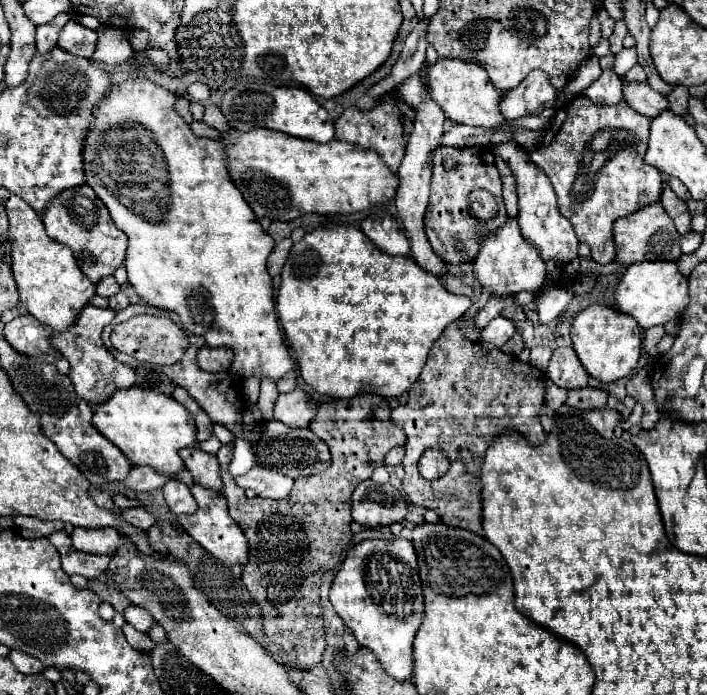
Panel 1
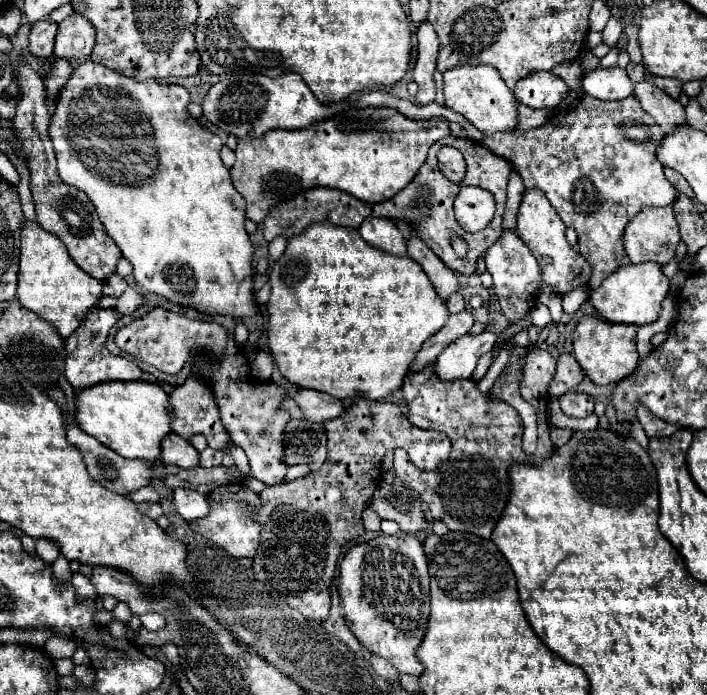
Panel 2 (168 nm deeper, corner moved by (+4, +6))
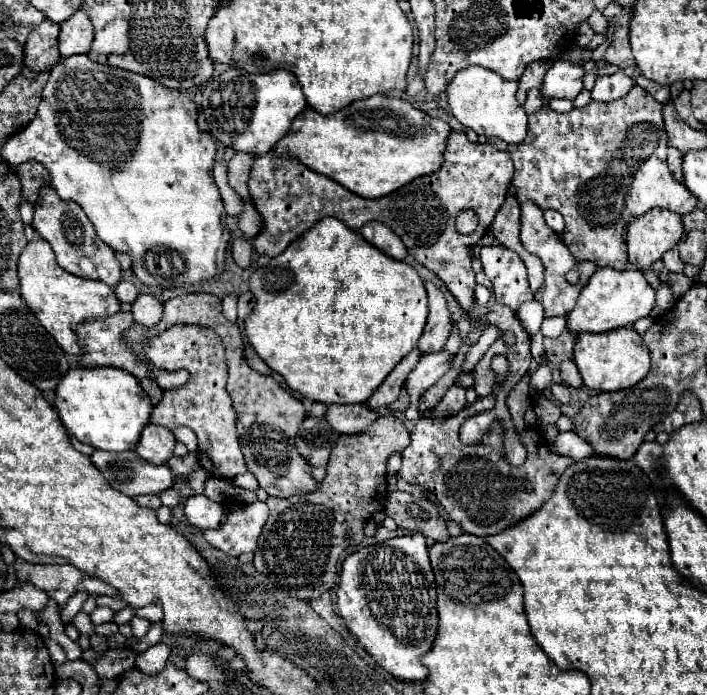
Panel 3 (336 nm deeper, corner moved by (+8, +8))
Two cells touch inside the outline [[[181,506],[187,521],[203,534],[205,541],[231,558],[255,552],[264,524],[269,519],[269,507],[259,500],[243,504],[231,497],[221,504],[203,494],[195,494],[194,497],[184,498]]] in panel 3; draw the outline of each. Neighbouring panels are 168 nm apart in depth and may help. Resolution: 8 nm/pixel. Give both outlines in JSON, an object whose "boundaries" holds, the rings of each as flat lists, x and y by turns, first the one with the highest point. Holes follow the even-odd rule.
{"boundaries":[[[203,494,184,498,181,506,187,521,201,533,208,529,220,528,227,520,223,504,212,501]],[[235,497,223,502,227,520,216,529,203,531,205,541,231,558,255,552,264,524,269,519,269,507,262,501,241,503]]]}

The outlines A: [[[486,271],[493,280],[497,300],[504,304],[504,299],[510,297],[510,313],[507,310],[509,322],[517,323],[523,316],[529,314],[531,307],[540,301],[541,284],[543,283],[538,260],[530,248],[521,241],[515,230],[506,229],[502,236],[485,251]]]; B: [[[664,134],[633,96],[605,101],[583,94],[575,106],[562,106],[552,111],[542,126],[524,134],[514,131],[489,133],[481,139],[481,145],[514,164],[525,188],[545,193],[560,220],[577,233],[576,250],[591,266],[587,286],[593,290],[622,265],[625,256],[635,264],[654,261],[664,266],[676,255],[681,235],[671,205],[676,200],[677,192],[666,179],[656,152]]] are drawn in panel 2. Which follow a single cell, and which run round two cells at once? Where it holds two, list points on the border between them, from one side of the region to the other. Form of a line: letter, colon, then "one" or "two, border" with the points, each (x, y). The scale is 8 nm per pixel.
A: one
B: two, border (670, 206), (646, 206), (625, 225), (622, 234), (622, 246), (626, 255)

